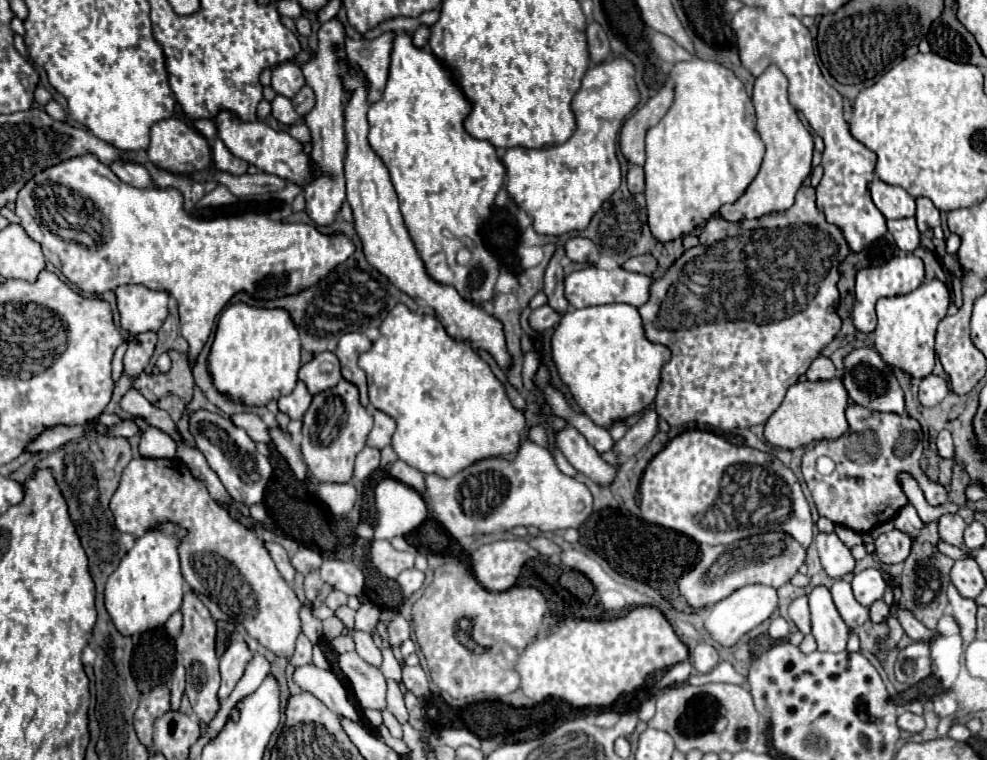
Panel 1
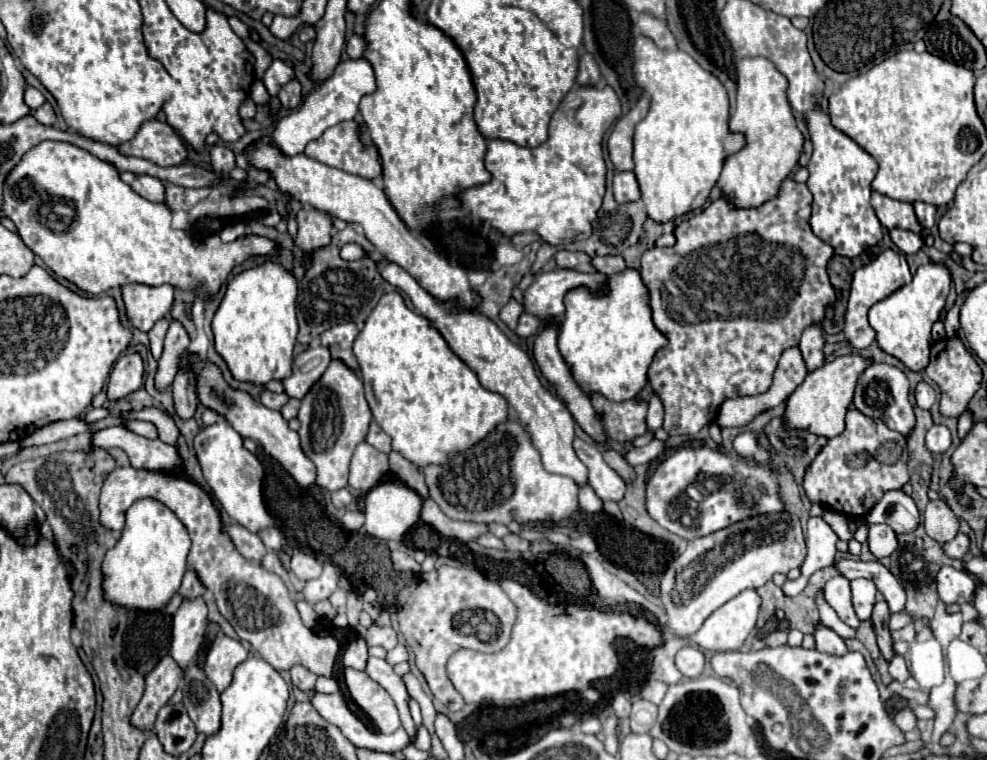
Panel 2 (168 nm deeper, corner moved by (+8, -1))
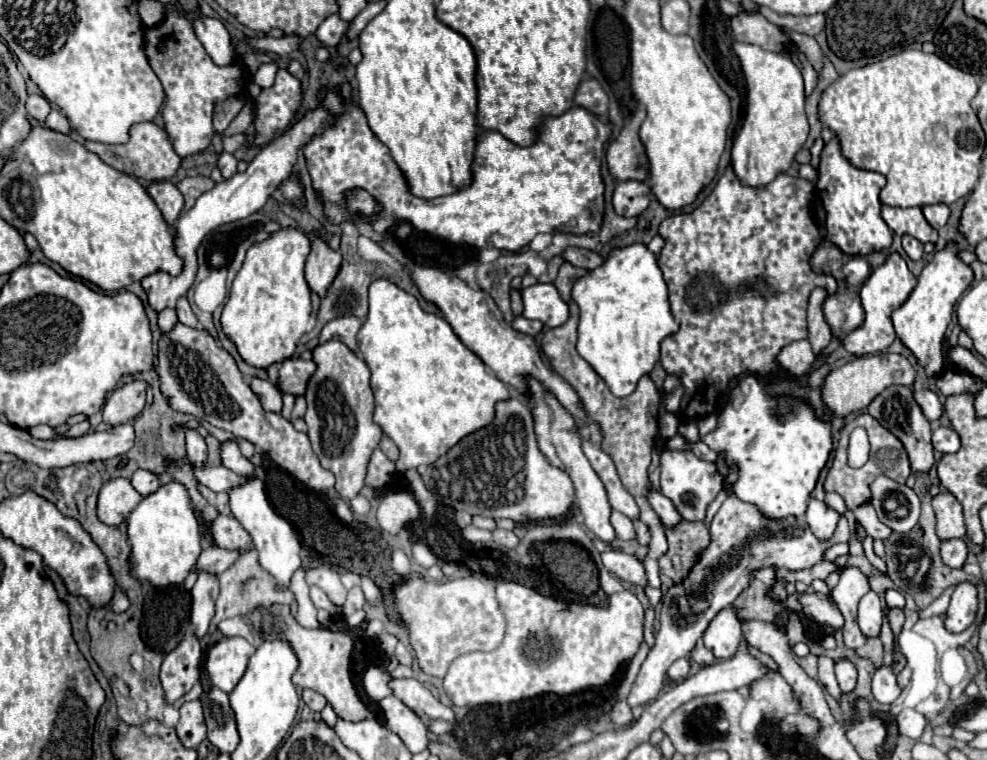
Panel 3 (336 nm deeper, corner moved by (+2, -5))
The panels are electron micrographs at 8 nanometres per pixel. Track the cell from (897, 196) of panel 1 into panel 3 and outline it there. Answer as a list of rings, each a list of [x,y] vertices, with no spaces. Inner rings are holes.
[[[883,206],[883,220],[887,222],[887,226],[903,236],[909,234],[917,240],[925,242],[937,242],[937,230],[929,226],[929,222],[925,220],[921,208],[891,208],[891,206]]]

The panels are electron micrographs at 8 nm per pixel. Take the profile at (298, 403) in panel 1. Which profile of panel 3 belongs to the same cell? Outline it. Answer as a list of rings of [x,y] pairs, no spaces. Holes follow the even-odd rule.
[[[251,378],[249,382],[251,390],[255,392],[255,396],[261,400],[263,410],[267,412],[281,412],[283,400],[281,400],[281,392],[269,382],[269,380],[261,380],[261,378]]]

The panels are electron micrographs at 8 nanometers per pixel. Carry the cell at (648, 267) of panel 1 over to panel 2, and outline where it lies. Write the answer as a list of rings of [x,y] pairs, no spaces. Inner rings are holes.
[[[595,256],[593,266],[595,266],[597,272],[607,274],[607,276],[613,276],[613,274],[627,270],[627,264],[621,256]]]

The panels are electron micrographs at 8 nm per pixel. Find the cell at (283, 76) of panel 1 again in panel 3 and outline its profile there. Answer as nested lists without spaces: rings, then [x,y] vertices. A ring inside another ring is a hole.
[[[273,62],[273,64],[261,64],[259,70],[257,70],[255,76],[253,76],[255,84],[259,84],[261,88],[271,88],[273,82],[275,82],[277,70],[279,70],[279,66],[277,66],[275,62]]]

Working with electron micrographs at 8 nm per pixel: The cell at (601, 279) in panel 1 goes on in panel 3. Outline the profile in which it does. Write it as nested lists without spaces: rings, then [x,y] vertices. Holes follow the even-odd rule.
[[[535,284],[521,292],[523,316],[529,320],[539,320],[547,328],[555,328],[567,322],[569,310],[561,300],[553,284]]]

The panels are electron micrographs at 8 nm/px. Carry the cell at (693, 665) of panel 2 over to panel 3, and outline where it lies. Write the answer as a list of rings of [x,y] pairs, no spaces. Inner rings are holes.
[[[679,658],[671,664],[671,668],[667,670],[667,676],[669,676],[671,682],[679,682],[679,680],[689,676],[689,668],[691,668],[691,660],[689,658]]]

